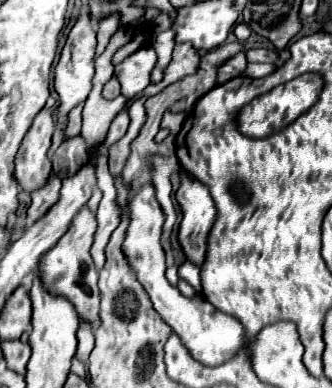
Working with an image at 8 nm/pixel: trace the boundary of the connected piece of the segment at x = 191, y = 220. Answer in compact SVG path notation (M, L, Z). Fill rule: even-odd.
M181 174L181 186L175 198L181 206L183 220L179 224L177 240L189 262L201 264L207 246L207 234L215 222L215 204L209 196L207 186L195 180L191 174Z

